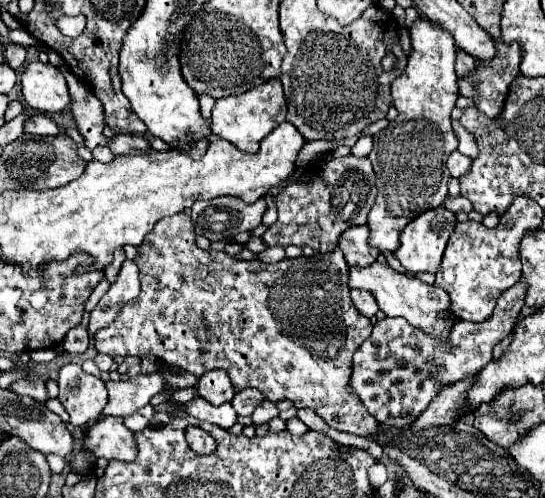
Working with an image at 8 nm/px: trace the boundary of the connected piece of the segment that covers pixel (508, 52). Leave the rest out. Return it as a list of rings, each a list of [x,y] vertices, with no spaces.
[[[498,39],[496,45],[500,47],[500,55],[496,55],[496,59],[492,63],[478,63],[478,69],[474,73],[458,79],[460,93],[464,97],[472,97],[476,101],[478,109],[484,115],[488,115],[490,119],[498,119],[502,115],[510,87],[512,87],[514,79],[520,75],[520,47],[516,43],[506,45],[502,39]]]

